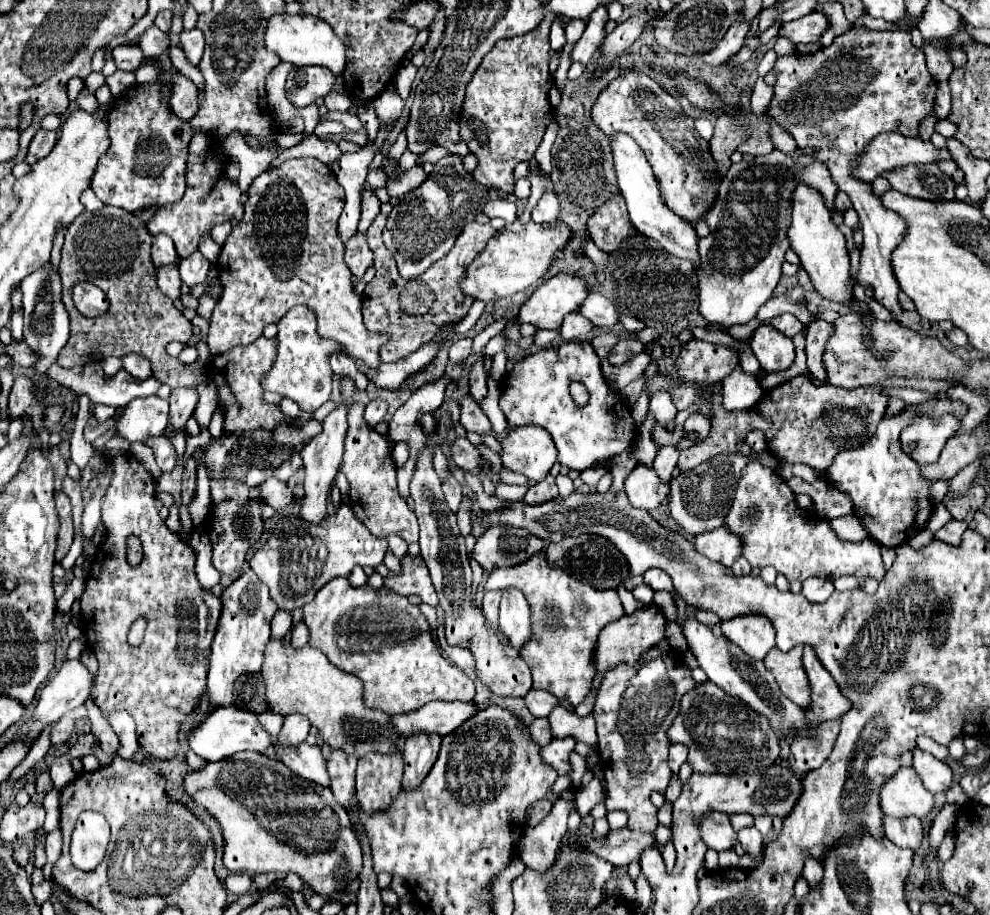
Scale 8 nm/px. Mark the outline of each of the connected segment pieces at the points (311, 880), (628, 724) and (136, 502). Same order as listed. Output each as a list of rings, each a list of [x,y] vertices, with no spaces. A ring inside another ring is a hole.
[[[239,752],[227,760],[211,762],[199,772],[185,776],[185,792],[203,804],[213,818],[219,820],[225,838],[223,864],[229,872],[281,872],[283,876],[293,872],[301,878],[303,884],[321,896],[343,892],[345,884],[359,876],[363,854],[359,840],[351,830],[347,810],[335,802],[335,796],[329,788],[307,782],[277,760],[255,752]]]
[[[667,640],[651,648],[649,654],[643,656],[643,662],[639,666],[617,666],[615,670],[609,670],[603,678],[603,684],[593,708],[593,716],[597,720],[597,734],[599,734],[597,748],[599,748],[603,774],[607,782],[605,806],[607,810],[625,810],[629,816],[629,822],[627,822],[629,830],[641,830],[641,832],[653,834],[657,828],[657,808],[651,802],[651,792],[657,790],[665,794],[673,774],[667,764],[669,746],[671,746],[667,738],[667,730],[671,726],[671,720],[675,720],[675,714],[679,714],[679,702],[683,694],[687,694],[695,686],[697,682],[691,678],[691,668],[683,664],[679,656],[677,656],[677,662],[675,658],[669,656]]]
[[[115,456],[115,474],[107,494],[103,496],[103,524],[107,530],[105,548],[101,544],[93,570],[89,572],[85,592],[81,596],[81,622],[85,626],[85,636],[93,654],[99,660],[99,672],[93,684],[93,700],[103,712],[127,710],[137,724],[139,746],[157,760],[171,760],[179,752],[179,730],[191,710],[199,704],[199,698],[207,690],[207,670],[211,642],[219,624],[223,602],[211,590],[203,590],[195,574],[197,550],[185,544],[175,532],[171,532],[159,518],[155,502],[153,478],[135,458]],[[127,536],[137,536],[143,542],[145,560],[141,566],[133,568],[127,562]],[[137,618],[147,620],[147,630],[141,646],[131,646],[127,642],[127,632]]]

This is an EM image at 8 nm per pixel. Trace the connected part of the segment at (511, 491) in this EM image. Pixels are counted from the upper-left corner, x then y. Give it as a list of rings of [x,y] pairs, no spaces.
[[[508,485],[504,486],[504,493],[495,492],[494,496],[501,498],[502,500],[517,501],[522,500],[523,496],[528,490],[527,485]]]

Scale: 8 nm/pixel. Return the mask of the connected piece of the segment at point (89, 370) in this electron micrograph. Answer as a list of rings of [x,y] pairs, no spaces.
[[[57,362],[51,364],[49,370],[49,378],[55,380],[59,386],[75,392],[77,396],[87,396],[91,400],[91,404],[109,404],[109,406],[125,406],[127,402],[141,398],[141,396],[153,396],[157,392],[157,388],[161,386],[155,378],[147,378],[147,380],[131,380],[129,382],[129,374],[125,370],[119,370],[115,376],[105,376],[101,364],[87,364],[87,366],[77,366],[77,368],[61,368]]]

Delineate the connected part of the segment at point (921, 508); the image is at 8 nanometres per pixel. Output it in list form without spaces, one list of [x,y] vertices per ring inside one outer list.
[[[947,398],[941,400],[929,400],[919,406],[905,408],[899,416],[893,420],[881,420],[877,426],[877,432],[859,448],[853,452],[843,450],[835,456],[833,464],[827,470],[827,484],[849,494],[855,504],[855,514],[863,522],[863,526],[869,532],[869,538],[873,538],[877,544],[895,548],[907,542],[911,536],[921,532],[933,512],[933,502],[929,500],[929,488],[931,482],[927,482],[919,474],[919,466],[905,456],[901,450],[899,434],[901,430],[911,422],[911,418],[917,414],[929,414],[933,418],[939,418],[945,412],[955,414],[957,418],[963,418],[967,412],[967,406],[961,402],[951,402]]]

